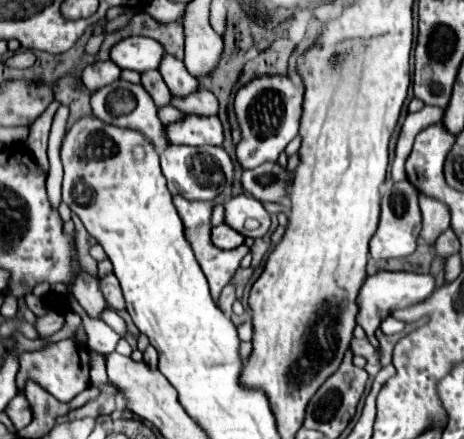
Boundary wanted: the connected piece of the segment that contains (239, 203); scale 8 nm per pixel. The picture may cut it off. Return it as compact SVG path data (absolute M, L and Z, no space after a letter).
M238 194L224 202L224 224L246 238L260 238L270 228L270 214L256 198Z

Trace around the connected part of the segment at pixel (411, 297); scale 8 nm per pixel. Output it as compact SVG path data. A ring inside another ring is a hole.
M380 270L374 276L368 276L362 284L362 290L358 294L358 316L356 322L366 330L370 342L374 342L374 330L378 328L378 324L386 318L386 314L392 314L392 310L398 308L406 308L412 304L422 302L424 298L428 298L428 294L434 290L434 278L430 274L416 274L416 272L388 272L388 270Z

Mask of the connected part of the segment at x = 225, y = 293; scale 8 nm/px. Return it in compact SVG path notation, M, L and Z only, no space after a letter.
M224 286L224 290L222 290L222 294L220 294L220 298L218 298L218 306L220 306L220 310L224 312L224 314L232 314L232 302L236 300L236 294L234 294L234 286Z

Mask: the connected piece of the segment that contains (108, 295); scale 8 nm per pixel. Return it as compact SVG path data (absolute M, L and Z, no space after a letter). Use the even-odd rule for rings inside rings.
M108 274L106 278L102 278L100 280L100 288L102 288L102 294L104 294L104 298L106 298L110 308L118 308L118 310L126 308L120 282L118 282L118 278L114 274Z

